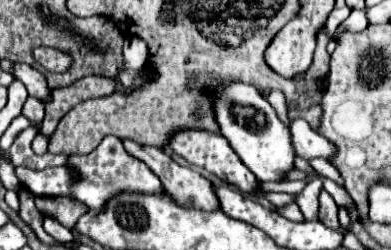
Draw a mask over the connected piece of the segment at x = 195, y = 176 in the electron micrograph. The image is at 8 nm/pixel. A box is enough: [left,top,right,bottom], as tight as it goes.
[123,140,219,210]

